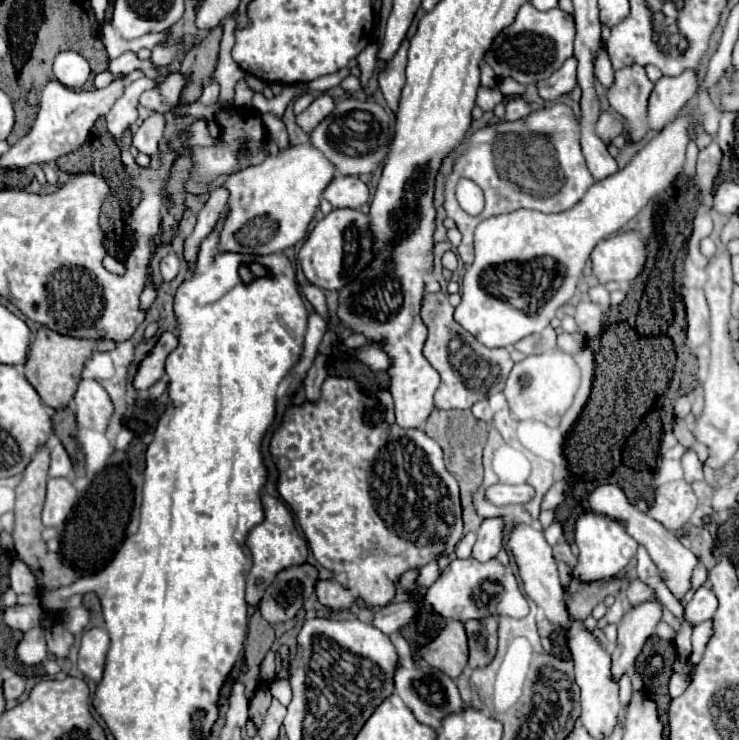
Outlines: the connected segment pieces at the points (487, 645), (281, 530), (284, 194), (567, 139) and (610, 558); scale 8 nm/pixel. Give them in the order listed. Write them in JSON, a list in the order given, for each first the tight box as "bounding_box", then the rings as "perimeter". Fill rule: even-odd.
[{"bounding_box":[465,618,497,668],"perimeter":[[[481,618],[465,622],[469,638],[469,668],[485,668],[497,654],[497,618]]]},{"bounding_box":[245,494,309,606],"perimeter":[[[269,494],[261,496],[261,504],[263,504],[265,520],[261,524],[257,524],[247,534],[247,548],[249,548],[251,558],[253,558],[253,566],[251,566],[249,574],[247,574],[247,596],[245,596],[249,606],[253,606],[253,604],[257,604],[261,600],[263,590],[255,584],[259,578],[263,578],[263,582],[273,582],[275,576],[281,570],[285,570],[287,566],[293,566],[293,564],[303,564],[307,560],[307,554],[309,554],[307,542],[299,534],[289,508],[281,500],[269,496]]]},{"bounding_box":[219,144,335,256],"perimeter":[[[311,144],[291,146],[287,150],[281,150],[275,156],[269,154],[261,164],[231,174],[225,182],[225,188],[229,190],[229,204],[227,204],[229,212],[225,216],[219,234],[221,252],[265,256],[295,246],[307,234],[309,222],[313,220],[315,210],[319,208],[319,196],[333,176],[335,176],[335,166],[331,166],[331,162],[327,162],[327,158],[323,158],[323,154],[319,154],[319,150],[315,150]]]},{"bounding_box":[445,104,593,266],"perimeter":[[[553,104],[549,108],[531,112],[515,122],[499,122],[477,130],[469,138],[467,152],[457,160],[453,174],[445,186],[447,216],[457,222],[463,242],[457,248],[465,266],[473,264],[473,230],[475,226],[497,214],[531,208],[539,212],[559,212],[575,206],[593,184],[593,176],[585,166],[579,144],[579,120],[571,114],[567,104]],[[459,178],[473,180],[485,194],[485,208],[479,216],[469,216],[461,210],[455,198]]]},{"bounding_box":[573,512,637,582],"perimeter":[[[587,512],[577,518],[575,522],[575,544],[579,546],[579,556],[577,556],[577,566],[573,570],[575,578],[581,582],[593,582],[593,580],[603,580],[621,574],[633,560],[637,552],[637,542],[627,534],[625,526],[621,522],[615,522],[607,516]]]}]

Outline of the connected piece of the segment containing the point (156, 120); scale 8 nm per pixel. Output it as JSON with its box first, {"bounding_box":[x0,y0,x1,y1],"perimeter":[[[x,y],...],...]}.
{"bounding_box":[133,112,167,154],"perimeter":[[[153,112],[135,132],[133,136],[133,146],[143,152],[143,154],[155,154],[157,152],[157,144],[163,136],[167,124],[167,114],[165,112]]]}

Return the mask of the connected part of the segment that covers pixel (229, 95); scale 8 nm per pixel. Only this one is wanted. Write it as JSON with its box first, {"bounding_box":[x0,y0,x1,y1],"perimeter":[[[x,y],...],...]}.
{"bounding_box":[213,18,245,104],"perimeter":[[[225,18],[223,20],[223,38],[221,38],[219,62],[217,62],[217,68],[213,72],[213,80],[219,84],[219,102],[221,104],[233,102],[235,84],[245,76],[245,72],[239,68],[239,64],[231,58],[233,30],[235,30],[235,20],[233,18]]]}

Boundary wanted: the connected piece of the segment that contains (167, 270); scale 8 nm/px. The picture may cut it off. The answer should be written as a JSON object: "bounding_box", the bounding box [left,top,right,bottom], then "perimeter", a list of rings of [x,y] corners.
{"bounding_box":[163,252,179,280],"perimeter":[[[169,252],[163,258],[163,280],[173,280],[179,272],[179,258],[175,252]]]}

